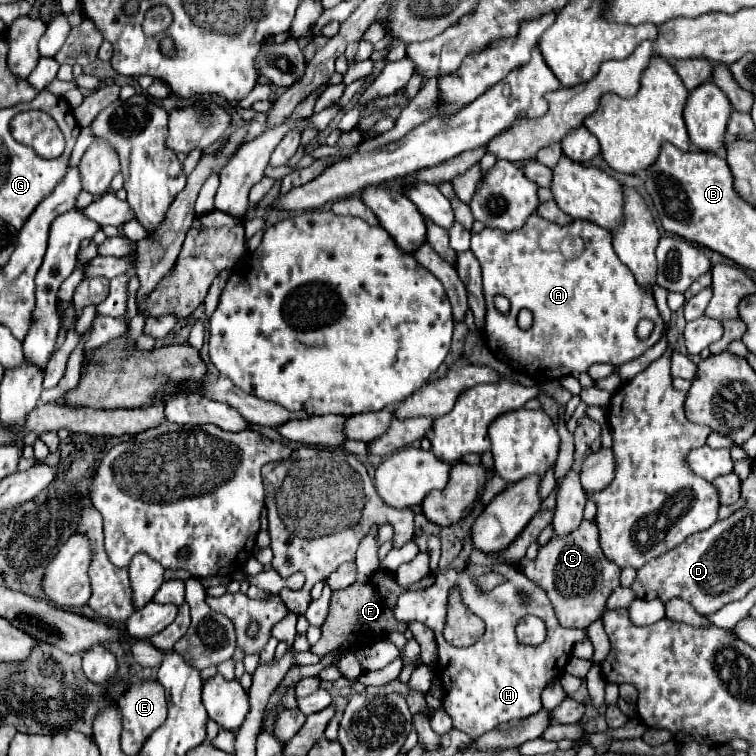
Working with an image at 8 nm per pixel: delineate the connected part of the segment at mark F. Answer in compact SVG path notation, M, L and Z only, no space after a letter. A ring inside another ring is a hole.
M378 569L370 581L366 583L354 583L346 589L340 589L340 591L332 591L332 597L330 597L330 607L328 607L328 617L322 625L322 637L316 645L310 647L312 653L316 655L328 655L330 651L342 647L344 643L356 643L360 639L366 639L366 637L382 637L382 635L388 635L392 631L398 631L398 633L404 633L406 631L406 623L400 623L392 617L392 609L396 605L396 599L398 595L404 591L404 587L398 585L396 577Z

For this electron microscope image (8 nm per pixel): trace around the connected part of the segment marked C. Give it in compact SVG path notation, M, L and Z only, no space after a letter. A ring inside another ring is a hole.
M582 519L580 527L568 535L554 535L534 561L524 561L524 573L550 597L556 617L562 627L586 629L592 621L602 617L606 599L620 585L620 567L606 559L598 545L598 527L594 521Z

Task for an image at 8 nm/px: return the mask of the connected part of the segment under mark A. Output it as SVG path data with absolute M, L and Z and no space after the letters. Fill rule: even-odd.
M530 215L520 229L510 233L502 233L500 229L484 227L480 233L472 235L472 251L478 257L482 269L484 299L486 299L486 317L492 319L492 353L500 361L506 361L516 371L524 371L528 377L536 379L536 383L546 383L552 379L562 379L570 373L584 373L594 363L610 363L620 367L626 361L640 357L646 349L656 345L666 331L666 323L656 309L654 295L650 291L642 291L636 283L634 275L614 253L610 231L598 227L590 221L574 219L568 225L550 223L538 215ZM574 235L582 237L584 249L576 257L568 257L562 253L562 239ZM496 293L502 293L510 301L510 313L502 315L496 311L492 299ZM526 307L534 315L534 323L530 329L520 329L516 325L518 311ZM640 319L652 319L654 331L650 339L640 341L636 337L636 325Z

